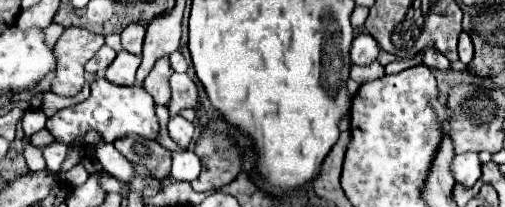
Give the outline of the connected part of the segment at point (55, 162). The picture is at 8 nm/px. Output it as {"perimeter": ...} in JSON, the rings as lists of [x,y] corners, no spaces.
{"perimeter":[[[54,141],[52,145],[46,145],[42,151],[44,151],[44,159],[46,159],[46,169],[52,173],[60,173],[60,167],[62,167],[68,147],[64,143]]]}

